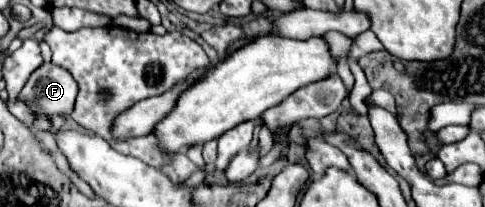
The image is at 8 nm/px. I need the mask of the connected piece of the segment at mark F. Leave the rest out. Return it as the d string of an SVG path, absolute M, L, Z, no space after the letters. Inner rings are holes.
M55 64L39 66L25 88L21 90L21 100L33 108L37 114L63 114L69 116L77 98L77 82L73 76Z

